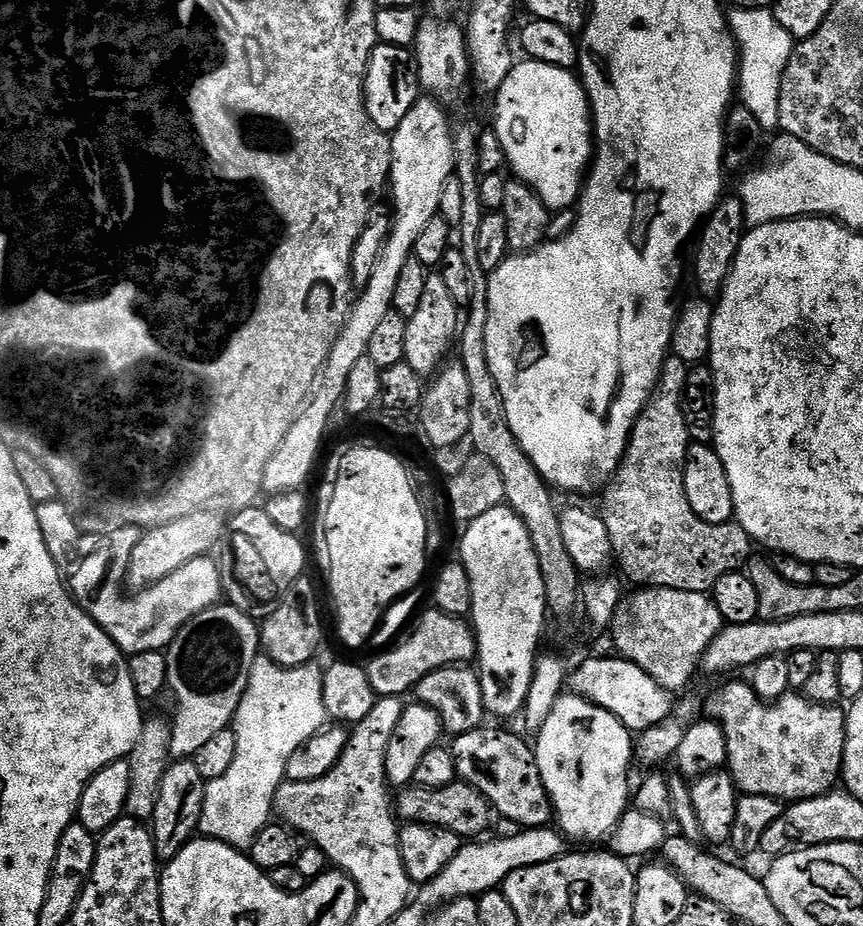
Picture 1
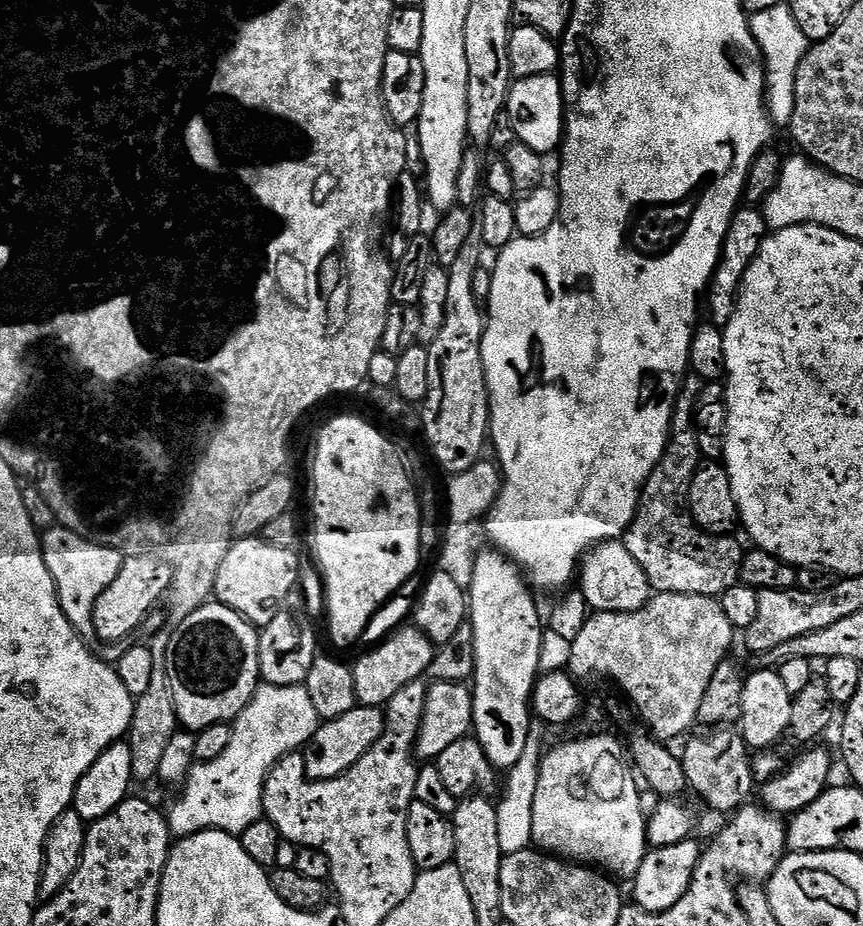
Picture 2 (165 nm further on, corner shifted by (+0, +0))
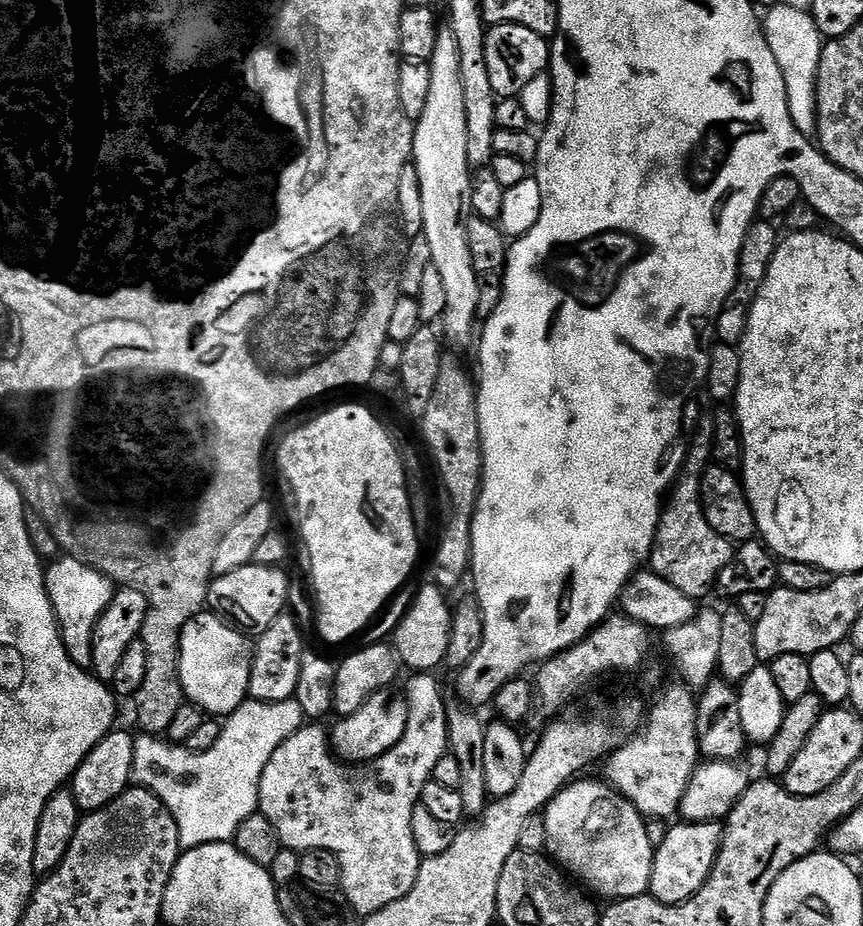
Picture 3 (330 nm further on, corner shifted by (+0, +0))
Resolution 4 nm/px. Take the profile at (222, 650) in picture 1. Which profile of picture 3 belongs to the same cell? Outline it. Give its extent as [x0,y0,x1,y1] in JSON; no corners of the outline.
[180,610,254,718]

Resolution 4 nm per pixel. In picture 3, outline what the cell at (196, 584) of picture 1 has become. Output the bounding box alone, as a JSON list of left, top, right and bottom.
[44,554,114,669]

